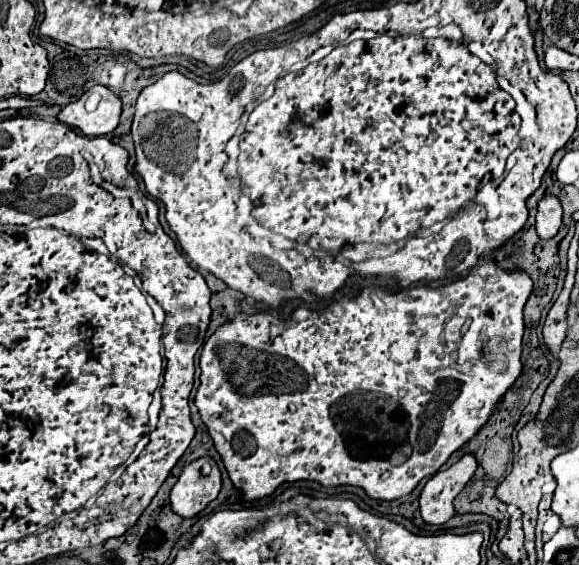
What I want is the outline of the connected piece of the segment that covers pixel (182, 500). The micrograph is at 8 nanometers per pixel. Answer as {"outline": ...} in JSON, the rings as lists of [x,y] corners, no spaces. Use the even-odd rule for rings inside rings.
{"outline":[[[201,457],[187,465],[171,491],[171,507],[183,519],[199,515],[221,489],[221,471],[213,459]]]}

